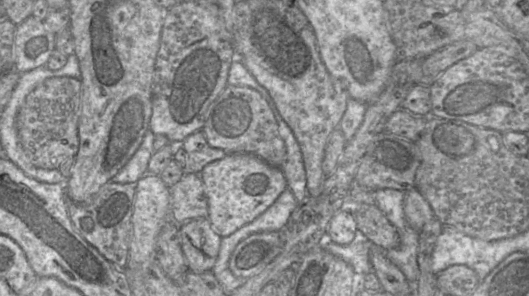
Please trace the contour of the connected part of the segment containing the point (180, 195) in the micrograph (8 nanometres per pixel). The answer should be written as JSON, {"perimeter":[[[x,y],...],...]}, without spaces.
{"perimeter":[[[186,173],[170,191],[170,218],[176,224],[208,217],[208,199],[200,174]]]}

